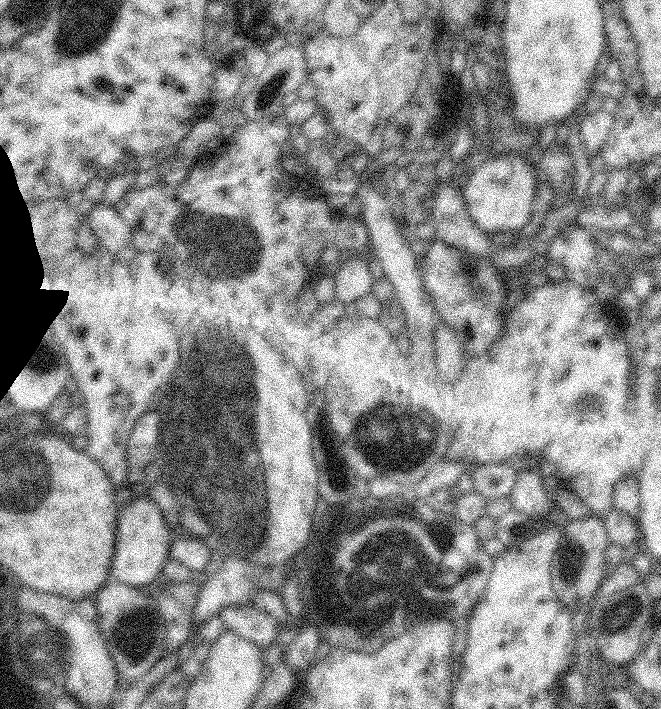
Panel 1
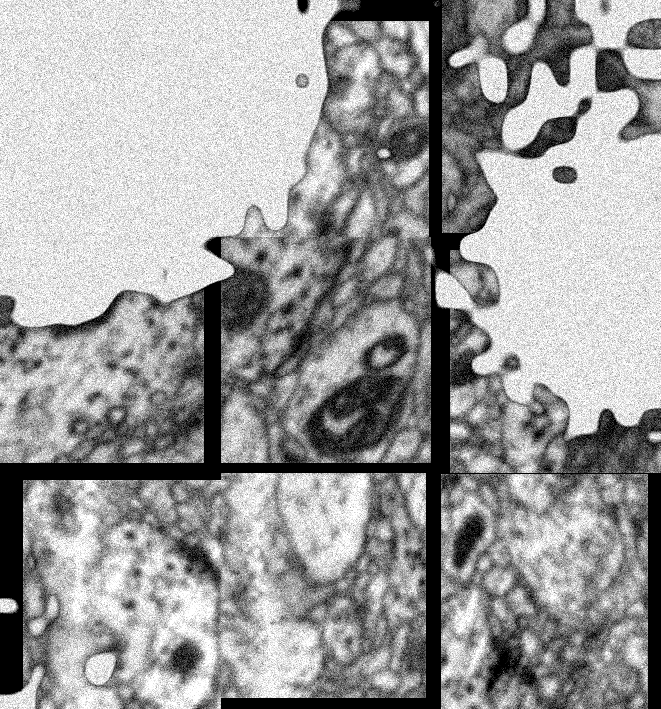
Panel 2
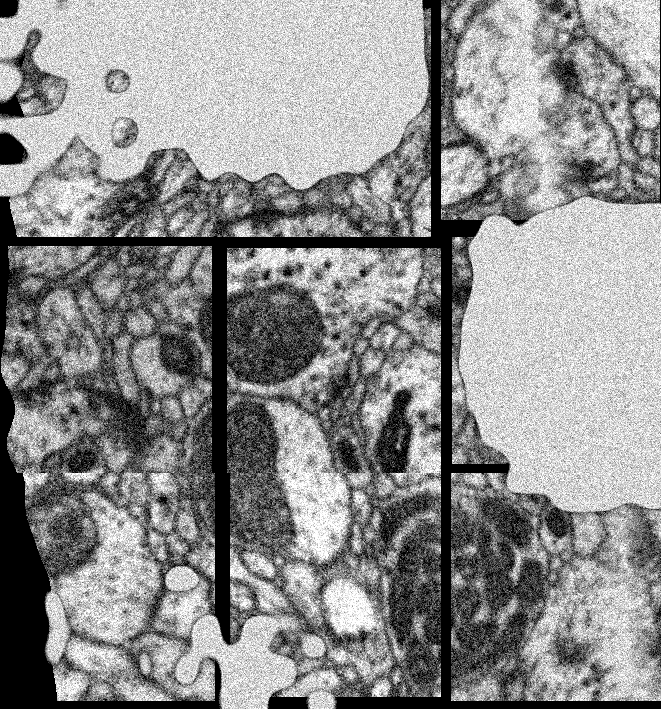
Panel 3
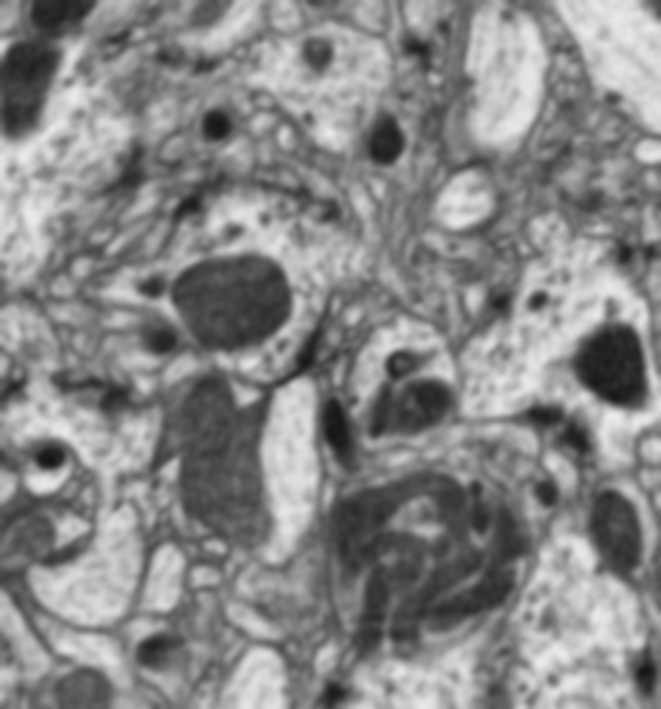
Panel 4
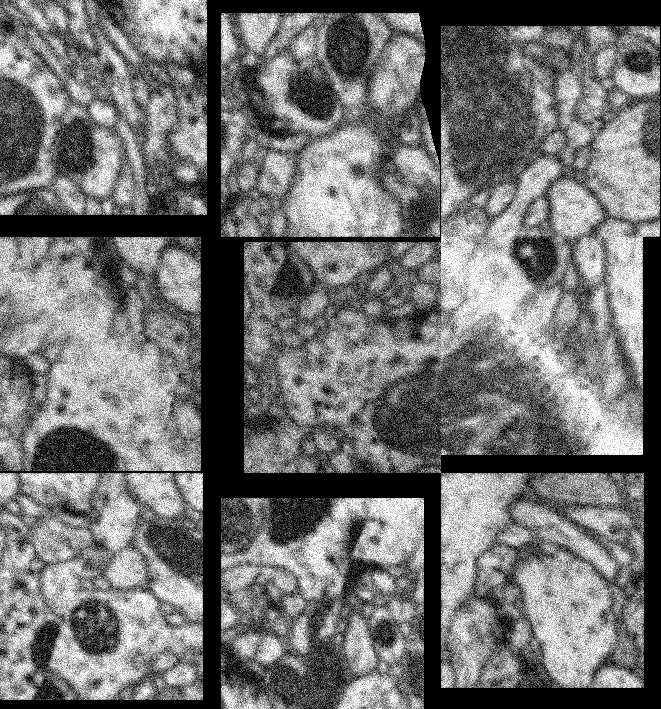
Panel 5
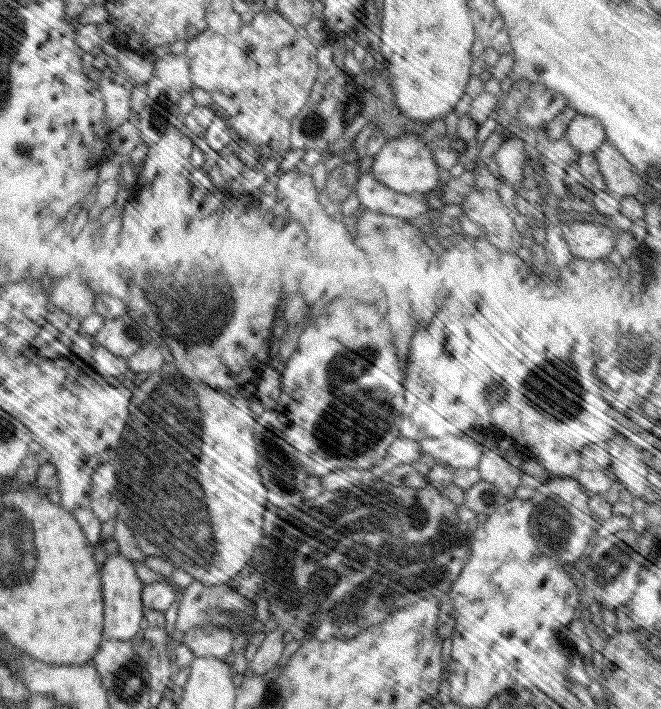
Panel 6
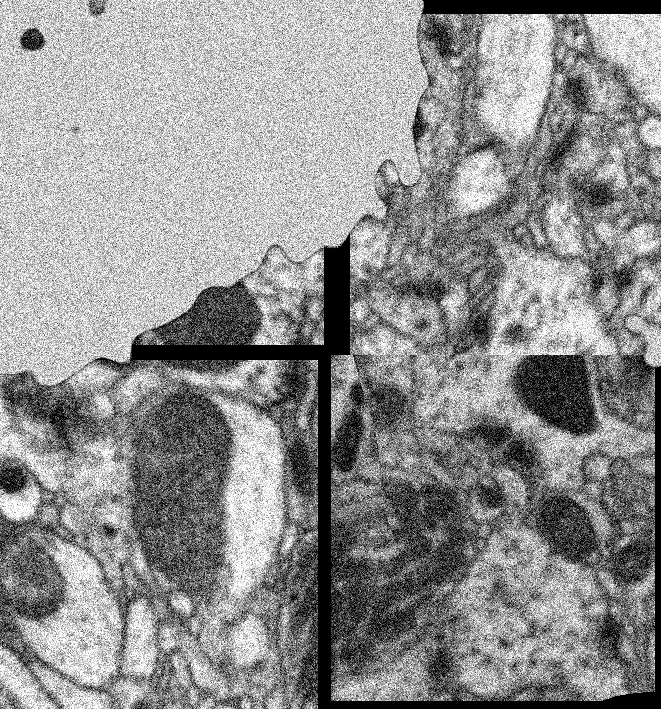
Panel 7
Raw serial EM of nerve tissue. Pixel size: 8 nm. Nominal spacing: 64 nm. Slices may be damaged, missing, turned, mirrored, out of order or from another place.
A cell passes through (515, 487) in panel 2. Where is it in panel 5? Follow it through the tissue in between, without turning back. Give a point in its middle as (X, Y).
(127, 571)

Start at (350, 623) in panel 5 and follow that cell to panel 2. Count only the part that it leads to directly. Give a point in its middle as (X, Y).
(101, 707)

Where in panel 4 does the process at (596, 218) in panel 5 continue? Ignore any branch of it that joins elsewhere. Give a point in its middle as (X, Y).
(162, 589)

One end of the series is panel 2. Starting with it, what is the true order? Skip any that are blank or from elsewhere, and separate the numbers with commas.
2, 1, 6, 4, 7, 3, 5

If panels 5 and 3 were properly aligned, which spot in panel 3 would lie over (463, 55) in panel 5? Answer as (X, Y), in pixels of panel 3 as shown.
(241, 442)

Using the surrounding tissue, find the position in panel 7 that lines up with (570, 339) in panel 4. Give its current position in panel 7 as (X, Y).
(518, 358)

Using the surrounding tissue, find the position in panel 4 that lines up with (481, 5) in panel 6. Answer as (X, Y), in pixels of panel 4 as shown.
(561, 32)

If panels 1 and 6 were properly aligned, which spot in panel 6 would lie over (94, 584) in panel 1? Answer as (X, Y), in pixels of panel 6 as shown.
(97, 647)

